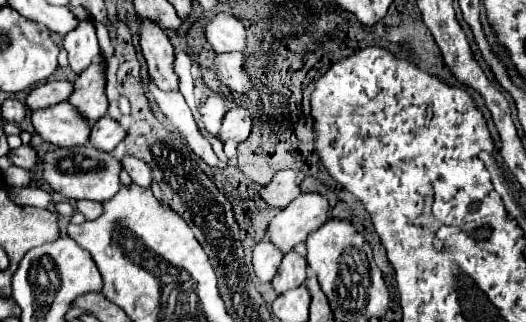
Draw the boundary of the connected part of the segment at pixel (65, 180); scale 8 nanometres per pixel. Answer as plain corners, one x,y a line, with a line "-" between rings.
83,143
81,147
53,147
41,157
41,181
49,185
55,193
61,193
67,199
93,199
93,201
105,201
111,199
113,193
117,193
121,163
117,157
111,157
109,153
97,151
89,143

